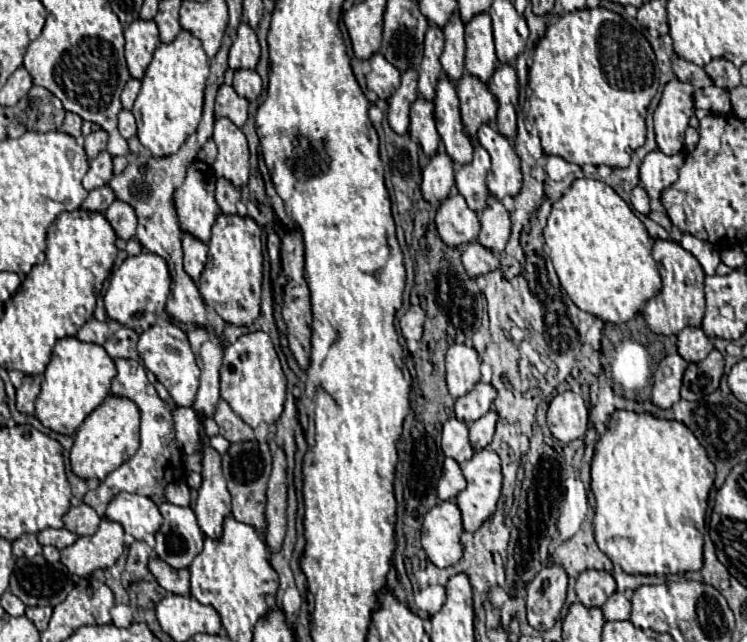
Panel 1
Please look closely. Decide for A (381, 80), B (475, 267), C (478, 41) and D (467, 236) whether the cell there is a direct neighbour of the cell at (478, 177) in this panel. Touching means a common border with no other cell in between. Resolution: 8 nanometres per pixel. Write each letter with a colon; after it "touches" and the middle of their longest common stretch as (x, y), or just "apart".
A: apart
B: apart
C: apart
D: touches (465, 201)

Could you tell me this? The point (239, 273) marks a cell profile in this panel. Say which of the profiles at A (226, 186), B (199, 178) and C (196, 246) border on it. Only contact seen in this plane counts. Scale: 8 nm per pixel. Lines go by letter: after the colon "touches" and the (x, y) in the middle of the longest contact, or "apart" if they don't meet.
A: touches (228, 213)
B: touches (211, 226)
C: touches (205, 262)

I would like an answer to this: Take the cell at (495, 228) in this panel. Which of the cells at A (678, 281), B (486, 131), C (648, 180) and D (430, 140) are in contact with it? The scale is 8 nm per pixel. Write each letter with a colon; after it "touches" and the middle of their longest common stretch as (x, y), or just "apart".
A: apart
B: touches (495, 198)
C: apart
D: apart

